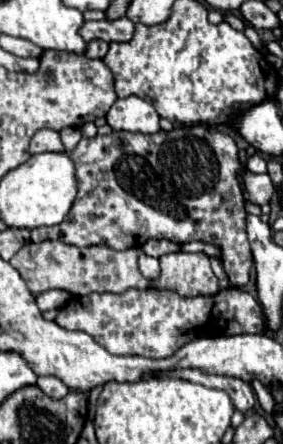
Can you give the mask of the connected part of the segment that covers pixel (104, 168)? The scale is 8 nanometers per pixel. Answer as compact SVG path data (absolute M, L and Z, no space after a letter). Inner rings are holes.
M177 125L171 131L157 131L153 135L113 131L105 137L83 137L71 151L77 167L79 193L69 211L69 217L61 225L33 229L31 241L59 239L69 245L107 245L111 249L143 247L147 239L169 239L175 243L205 241L221 247L221 261L233 287L241 287L249 281L253 267L253 255L245 233L245 205L237 181L239 159L233 137L225 131L207 125Z

